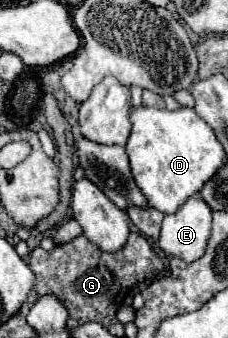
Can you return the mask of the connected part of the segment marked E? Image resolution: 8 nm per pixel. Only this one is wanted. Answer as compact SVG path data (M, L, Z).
M191 196L175 214L167 214L161 226L159 248L167 256L195 262L203 256L211 232L211 208L203 198Z

